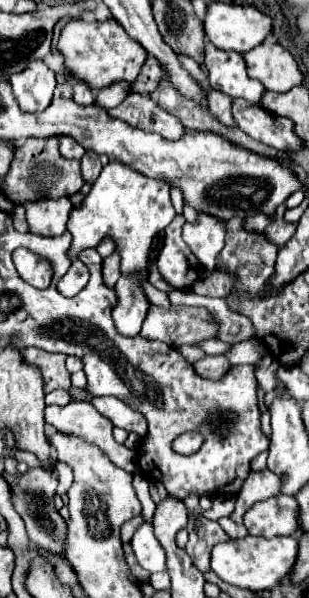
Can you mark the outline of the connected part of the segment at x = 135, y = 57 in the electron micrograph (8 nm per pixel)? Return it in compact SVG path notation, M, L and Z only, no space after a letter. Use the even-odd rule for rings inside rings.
M112 17L108 21L82 21L72 19L60 35L58 49L64 55L64 67L72 71L74 79L86 81L92 89L108 87L116 81L134 81L146 61L146 49L138 45L128 33L122 29L122 25Z

